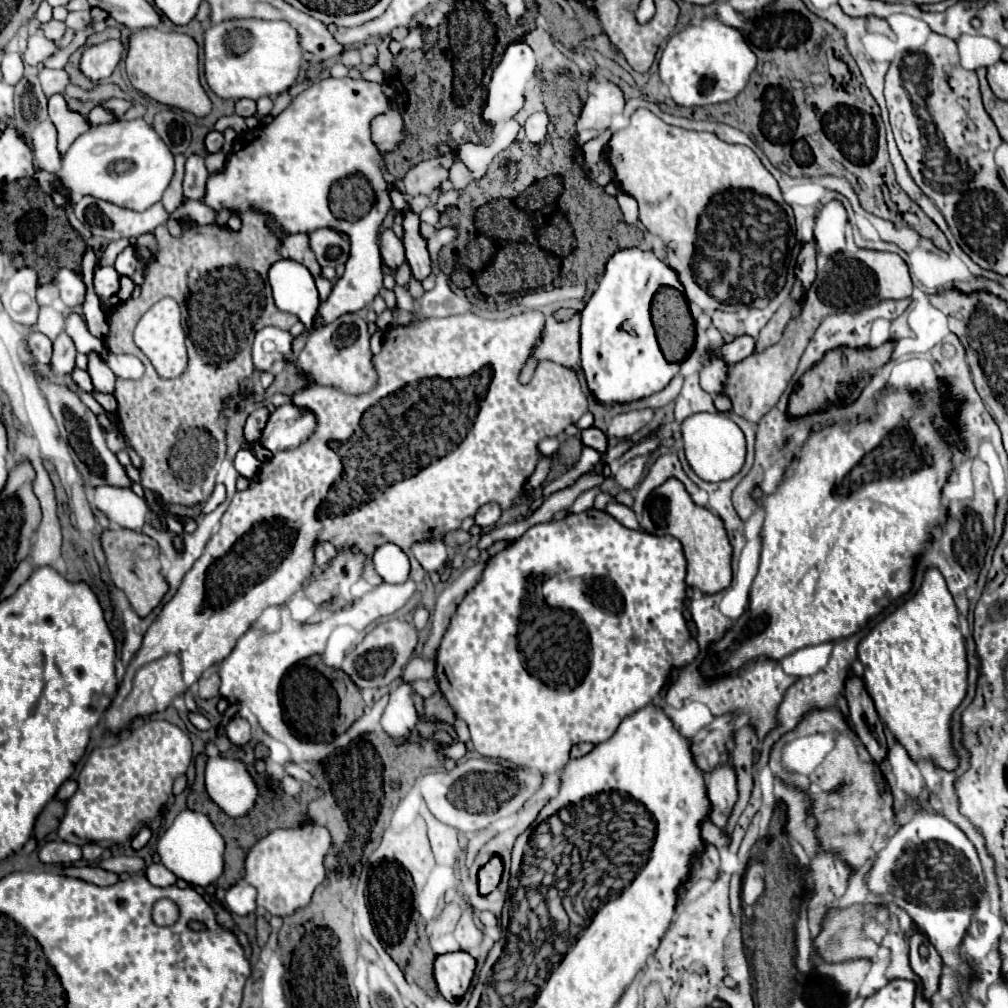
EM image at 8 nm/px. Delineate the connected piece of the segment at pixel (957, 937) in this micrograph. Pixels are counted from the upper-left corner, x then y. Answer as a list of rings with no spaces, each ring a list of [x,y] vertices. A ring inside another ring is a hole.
[[[930,808],[916,810],[872,862],[866,884],[872,892],[884,894],[884,904],[896,902],[904,908],[912,922],[930,936],[944,966],[950,968],[950,972],[942,976],[944,980],[938,994],[942,996],[942,1002],[960,1000],[960,994],[976,980],[976,968],[964,958],[958,946],[968,932],[978,896],[986,886],[978,852],[968,836],[942,814]],[[974,886],[982,886],[978,888],[978,894]]]

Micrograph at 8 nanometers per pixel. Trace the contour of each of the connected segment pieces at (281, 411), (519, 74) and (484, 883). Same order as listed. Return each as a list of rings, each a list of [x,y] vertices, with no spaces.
[[[292,402],[278,406],[262,432],[262,446],[278,452],[292,450],[304,444],[316,430],[316,416]]]
[[[522,38],[512,42],[506,48],[506,52],[502,54],[502,60],[496,66],[496,70],[492,74],[492,80],[488,84],[488,100],[486,100],[484,114],[482,114],[484,122],[498,124],[500,120],[512,118],[522,108],[522,104],[524,104],[524,88],[530,82],[530,78],[534,76],[534,68],[536,68],[534,52],[532,52],[532,48]]]
[[[492,856],[488,864],[484,864],[480,870],[478,870],[478,888],[480,888],[480,894],[490,894],[498,882],[500,882],[500,876],[502,876],[502,860],[498,856]]]

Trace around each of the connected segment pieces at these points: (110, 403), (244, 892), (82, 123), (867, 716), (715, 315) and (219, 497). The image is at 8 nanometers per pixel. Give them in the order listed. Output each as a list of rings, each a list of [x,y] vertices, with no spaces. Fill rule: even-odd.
[[[92,392],[96,401],[107,411],[115,412],[117,409],[117,401],[113,394],[103,394],[99,392]]]
[[[246,882],[234,884],[232,888],[226,890],[224,906],[226,906],[226,910],[230,910],[232,914],[238,914],[238,916],[246,916],[246,914],[254,912],[256,910],[254,888],[250,888],[250,884],[246,884]]]
[[[54,94],[48,100],[48,114],[50,114],[50,120],[54,122],[54,126],[58,130],[58,150],[60,150],[60,154],[64,154],[70,148],[70,144],[92,126],[86,116],[68,108],[62,94]]]
[[[850,676],[850,684],[846,684],[846,700],[850,708],[850,722],[854,724],[856,736],[862,740],[872,760],[880,766],[888,754],[888,742],[884,734],[884,724],[876,714],[874,702],[866,692],[860,678]]]
[[[712,312],[710,318],[712,318],[712,324],[720,332],[730,334],[730,336],[738,334],[738,316],[736,314],[730,314],[730,312]]]
[[[223,484],[216,485],[213,493],[207,500],[204,508],[202,509],[202,516],[209,514],[217,508],[222,502],[226,500],[226,489]]]

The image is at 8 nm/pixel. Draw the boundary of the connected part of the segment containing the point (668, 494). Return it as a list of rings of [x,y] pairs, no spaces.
[[[676,478],[666,480],[648,496],[644,514],[640,518],[640,530],[658,536],[670,534],[682,542],[688,562],[686,584],[690,584],[692,588],[698,588],[704,594],[716,594],[730,586],[732,546],[728,542],[726,530],[722,528],[722,520],[718,520],[718,516],[714,516],[710,510],[696,506],[688,492],[684,490],[682,482],[678,482]]]

